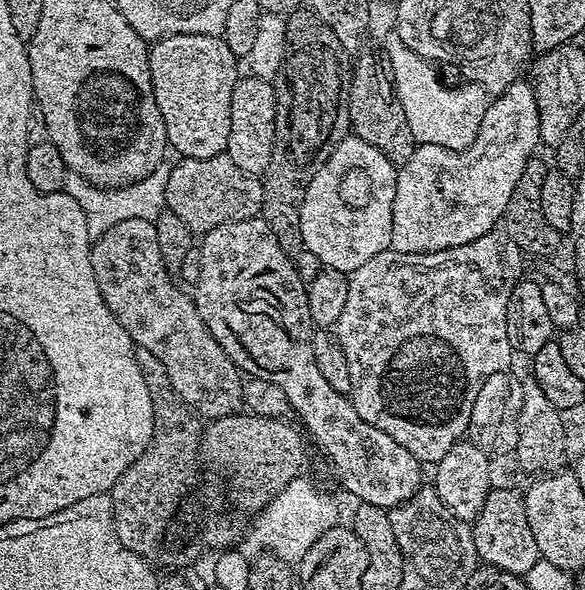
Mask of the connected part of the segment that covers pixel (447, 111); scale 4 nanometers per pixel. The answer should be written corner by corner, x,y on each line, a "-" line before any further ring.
396,30
389,32
385,48
389,51
388,71
391,73
393,87
397,90
397,100
407,114
411,134
418,144
443,146
451,152
464,152
477,140
485,112
490,101
481,85
465,82
462,88
448,88
443,81
437,80
437,72
432,63
424,60
415,50
401,41

